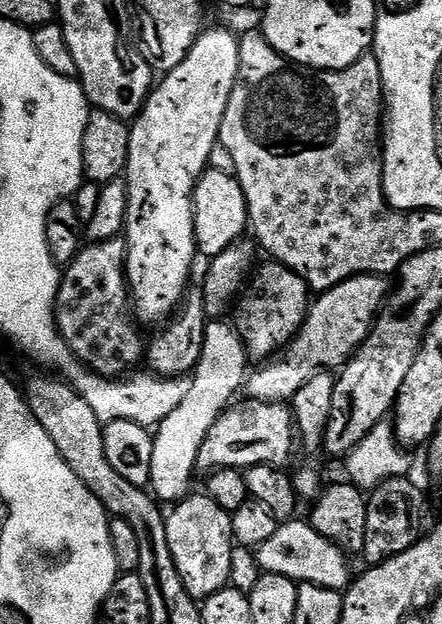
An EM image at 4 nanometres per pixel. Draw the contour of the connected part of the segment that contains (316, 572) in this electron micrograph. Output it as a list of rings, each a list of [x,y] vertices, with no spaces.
[[[295,518],[279,523],[276,534],[256,549],[258,567],[263,573],[287,576],[298,584],[315,584],[321,588],[345,590],[352,579],[347,553],[328,538],[324,538],[305,519]]]

